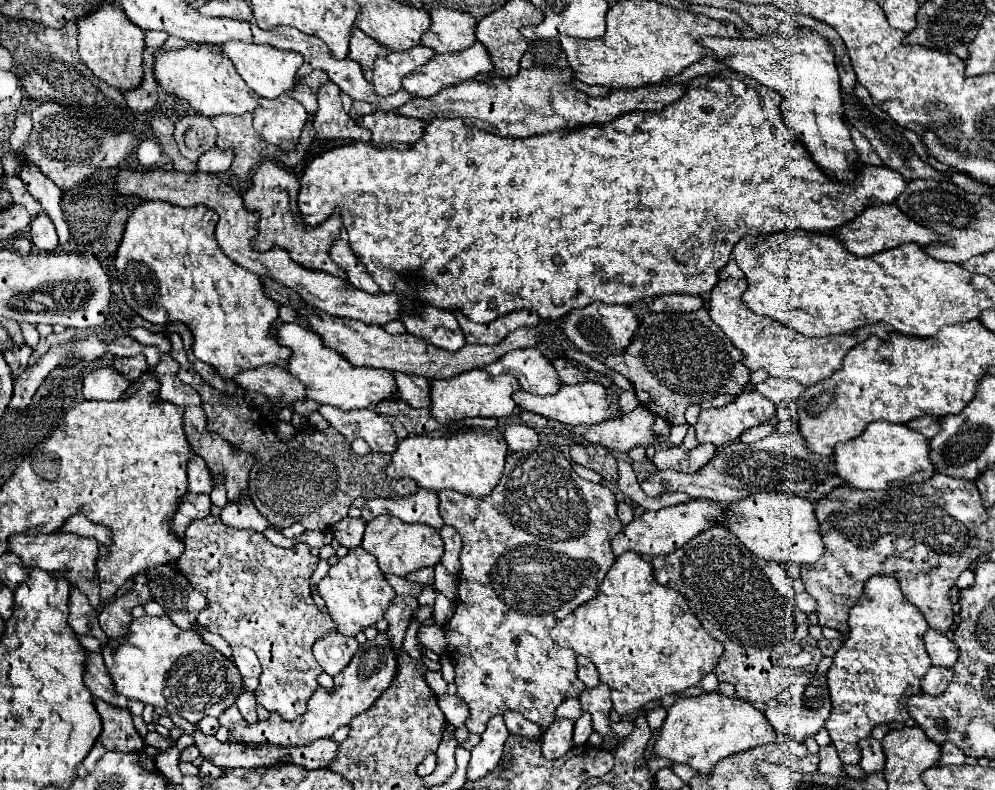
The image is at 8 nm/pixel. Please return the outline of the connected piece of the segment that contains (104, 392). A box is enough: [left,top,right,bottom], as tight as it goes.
[83,366,129,400]

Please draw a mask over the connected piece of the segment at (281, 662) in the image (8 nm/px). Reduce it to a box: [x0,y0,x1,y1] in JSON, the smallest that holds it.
[175,514,333,720]

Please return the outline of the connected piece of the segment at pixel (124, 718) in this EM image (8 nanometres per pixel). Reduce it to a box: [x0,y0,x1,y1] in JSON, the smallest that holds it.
[81,700,145,772]

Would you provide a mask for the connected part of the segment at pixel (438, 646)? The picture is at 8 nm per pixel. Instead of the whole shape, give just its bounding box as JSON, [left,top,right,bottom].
[419,624,447,654]

